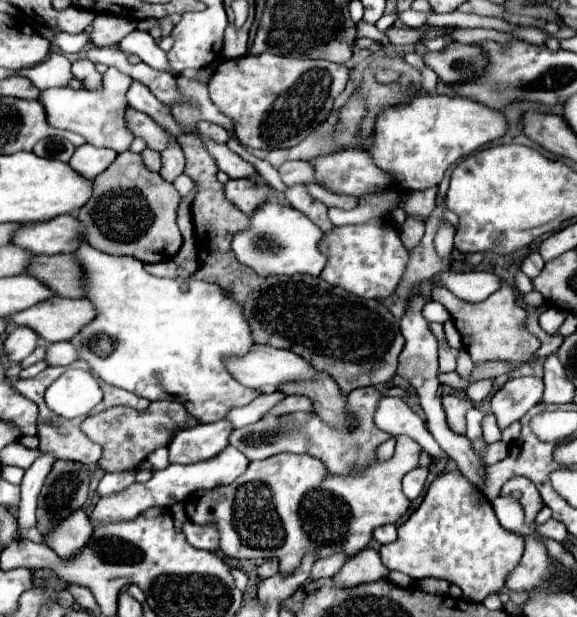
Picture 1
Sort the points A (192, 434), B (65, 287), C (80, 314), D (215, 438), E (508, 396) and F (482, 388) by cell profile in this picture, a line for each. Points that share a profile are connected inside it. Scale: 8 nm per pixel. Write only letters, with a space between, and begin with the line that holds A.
A D
B
C
E
F

